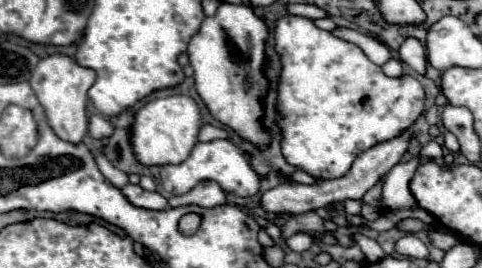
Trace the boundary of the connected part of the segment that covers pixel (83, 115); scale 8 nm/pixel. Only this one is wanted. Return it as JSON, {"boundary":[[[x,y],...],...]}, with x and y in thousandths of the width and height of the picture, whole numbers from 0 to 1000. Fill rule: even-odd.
{"boundary":[[[110,198],[81,228],[73,250],[60,310],[81,369],[81,384],[93,407],[98,451],[110,474],[110,489],[143,534],[172,526],[185,451],[180,451],[180,340],[197,310],[197,265],[185,250],[168,250],[151,213],[135,198]]]}

